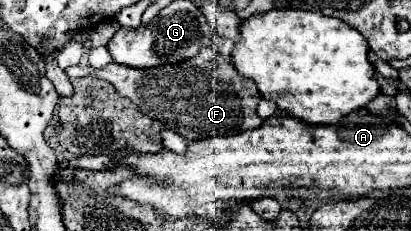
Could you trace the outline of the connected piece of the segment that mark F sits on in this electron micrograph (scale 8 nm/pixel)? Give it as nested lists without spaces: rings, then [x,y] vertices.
[[[200,48],[200,52],[182,62],[164,64],[156,68],[130,68],[124,64],[110,64],[104,70],[96,68],[80,68],[74,66],[66,70],[68,76],[98,76],[110,84],[114,84],[116,92],[122,98],[134,102],[140,112],[150,118],[156,118],[164,124],[164,128],[188,138],[200,140],[206,136],[228,136],[240,134],[244,130],[252,130],[260,126],[262,120],[256,114],[258,90],[252,80],[240,78],[234,66],[224,60],[214,48]]]

